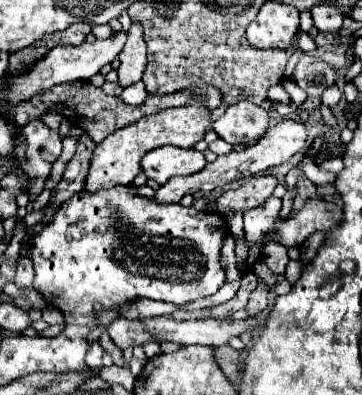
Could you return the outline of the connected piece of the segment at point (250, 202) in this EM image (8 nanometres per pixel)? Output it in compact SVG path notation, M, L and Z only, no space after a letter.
M262 175L254 177L250 183L240 185L238 189L228 189L216 199L218 213L224 215L228 211L248 211L258 207L272 195L276 185L278 181L272 175Z

